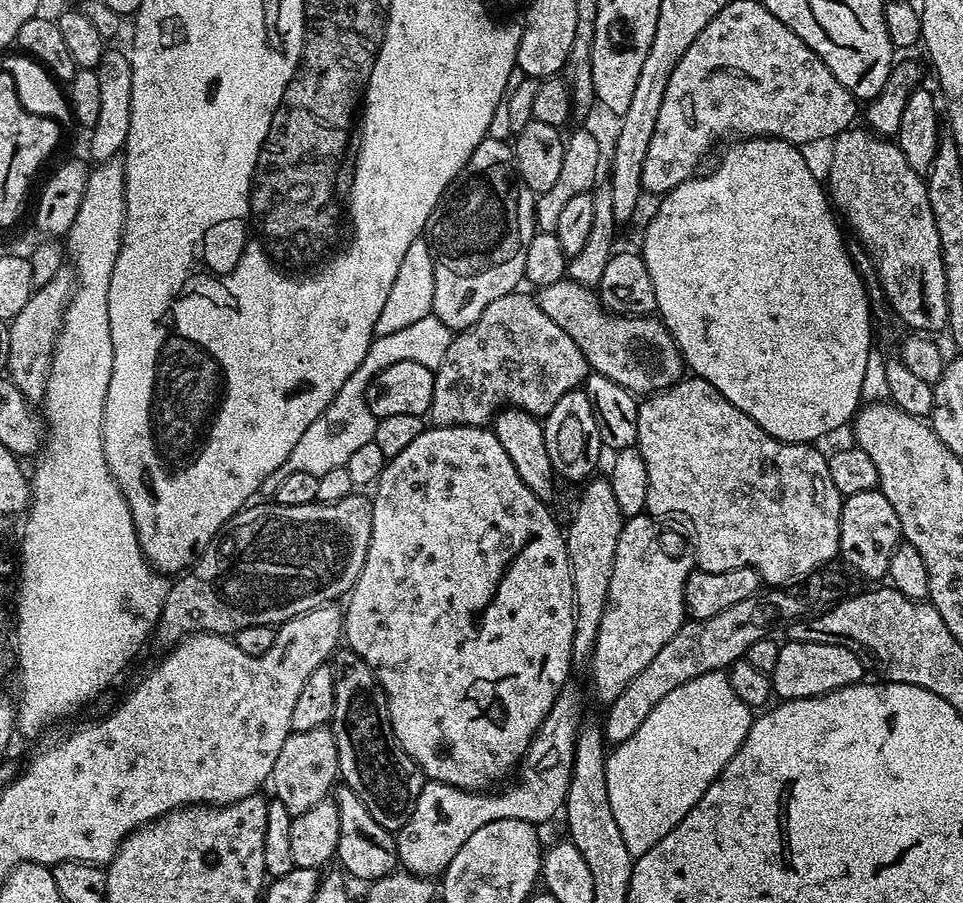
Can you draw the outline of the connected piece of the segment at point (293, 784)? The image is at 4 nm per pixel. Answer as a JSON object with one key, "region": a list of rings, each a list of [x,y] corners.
{"region":[[[331,727],[292,732],[286,742],[282,742],[282,750],[278,750],[278,762],[274,762],[270,788],[276,791],[275,799],[280,800],[282,806],[286,806],[288,813],[295,818],[312,806],[318,806],[318,802],[329,799],[337,783],[339,771],[336,739]]]}

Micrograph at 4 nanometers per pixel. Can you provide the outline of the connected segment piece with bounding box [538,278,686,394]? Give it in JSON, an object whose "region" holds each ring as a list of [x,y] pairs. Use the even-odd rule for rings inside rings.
{"region":[[[567,278],[539,289],[538,299],[542,314],[547,314],[578,342],[578,350],[582,350],[589,369],[618,382],[618,386],[629,392],[651,394],[676,384],[685,375],[680,348],[655,315],[615,315],[600,306],[600,297],[591,287]]]}

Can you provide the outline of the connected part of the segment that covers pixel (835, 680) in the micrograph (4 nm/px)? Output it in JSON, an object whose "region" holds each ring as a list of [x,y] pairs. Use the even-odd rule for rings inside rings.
{"region":[[[793,639],[787,643],[780,644],[778,662],[774,662],[774,670],[770,674],[773,693],[780,696],[781,701],[824,696],[827,692],[861,683],[865,679],[861,657],[846,646]]]}

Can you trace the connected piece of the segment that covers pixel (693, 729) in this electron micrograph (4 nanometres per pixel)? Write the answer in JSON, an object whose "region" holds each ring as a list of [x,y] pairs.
{"region":[[[727,671],[707,672],[670,690],[670,694],[666,694],[666,698],[662,698],[658,702],[658,706],[654,706],[654,710],[650,710],[650,714],[646,714],[646,720],[642,722],[642,726],[638,726],[638,730],[634,730],[634,734],[630,738],[626,738],[621,744],[615,745],[611,749],[610,755],[604,761],[606,794],[610,802],[610,810],[614,814],[614,822],[618,822],[618,830],[622,832],[622,842],[626,842],[626,850],[630,855],[635,858],[649,852],[662,837],[670,834],[670,830],[674,830],[674,826],[678,826],[678,822],[682,822],[682,818],[686,818],[686,814],[690,814],[690,810],[700,801],[702,794],[706,794],[708,787],[720,777],[721,772],[730,762],[730,758],[734,758],[736,751],[744,745],[753,719],[753,709],[748,708],[746,702],[742,702],[742,698],[738,698],[738,694],[734,694],[734,686],[730,686]]]}

